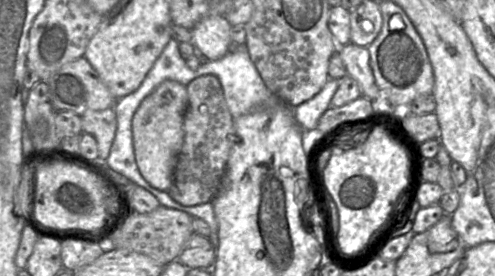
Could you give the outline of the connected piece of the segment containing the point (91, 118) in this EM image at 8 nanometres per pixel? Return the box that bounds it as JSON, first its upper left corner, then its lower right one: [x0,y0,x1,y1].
[81,108,117,160]

